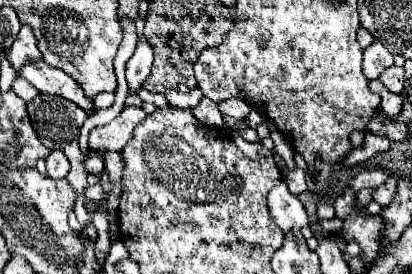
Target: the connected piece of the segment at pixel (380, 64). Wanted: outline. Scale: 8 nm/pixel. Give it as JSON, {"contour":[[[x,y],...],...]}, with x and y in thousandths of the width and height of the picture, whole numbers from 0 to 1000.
{"contour":[[[903,153],[888,182],[883,182],[883,226],[879,226],[879,263],[893,292],[917,292],[927,255],[947,248],[956,234],[956,204],[937,182],[937,168],[927,168],[927,153]]]}

